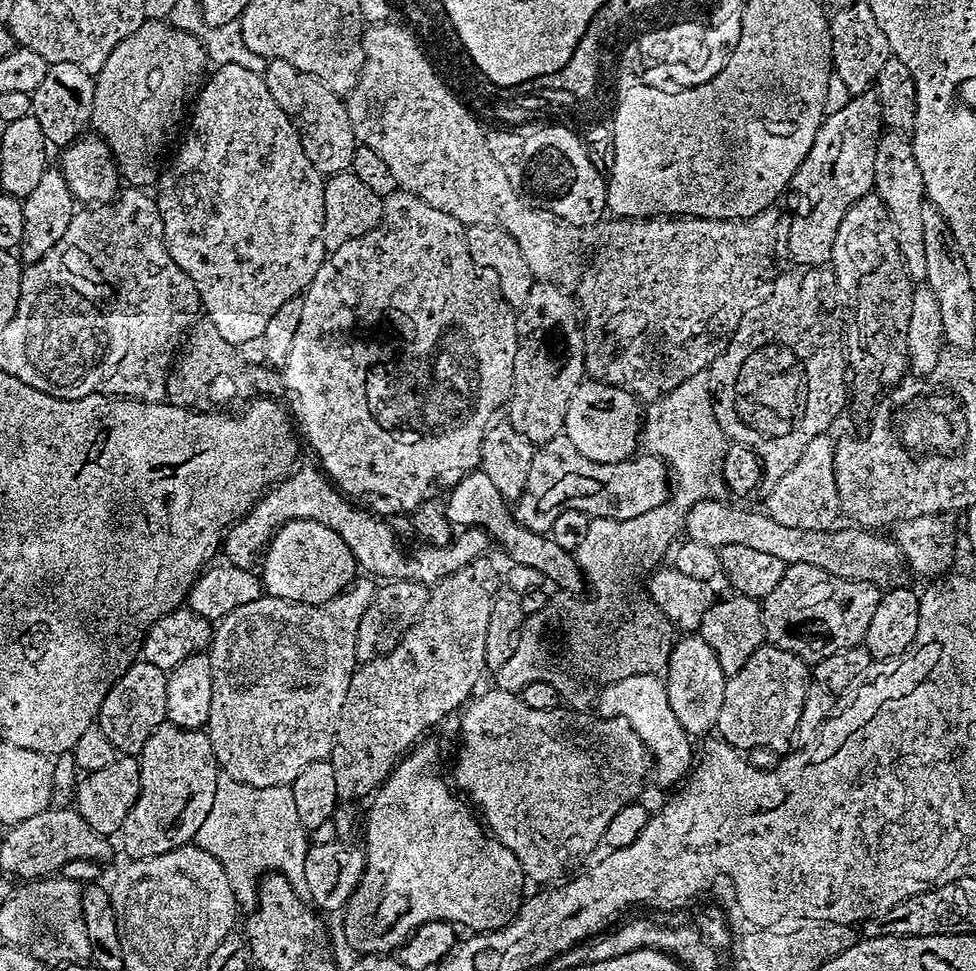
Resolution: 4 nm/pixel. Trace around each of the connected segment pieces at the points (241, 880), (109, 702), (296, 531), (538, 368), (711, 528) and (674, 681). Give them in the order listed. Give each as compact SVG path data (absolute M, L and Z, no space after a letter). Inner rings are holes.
M227 778L217 779L216 793L210 812L196 831L194 843L197 848L206 850L226 870L226 878L236 895L237 905L255 905L258 900L258 881L262 874L269 870L279 870L284 874L294 874L301 871L302 853L309 847L306 830L298 818L298 809L294 807L294 794L287 784L282 786L250 786L237 780ZM237 844L240 848L248 848L248 852L224 852Z
M140 658L108 685L108 692L100 702L98 727L106 734L113 749L124 754L139 753L145 738L160 722L158 720L167 717L166 682L165 669Z
M287 520L276 529L276 533L263 549L258 577L267 595L292 600L295 604L324 604L343 592L352 583L357 572L358 565L353 549L348 548L346 542L342 542L342 538L334 534L334 530L313 520Z
M547 282L533 283L526 302L519 305L516 312L518 346L514 350L514 382L506 405L506 413L508 412L506 420L518 435L526 437L535 446L543 446L546 442L550 442L550 438L563 433L566 410L570 406L572 395L576 393L576 388L586 380L581 341L576 339L568 340L565 344L556 344L556 336L552 333L559 324L564 324L568 320L568 300L560 292L563 291L557 285Z
M716 498L699 500L688 511L682 525L687 539L706 542L706 546L714 546L717 550L726 546L750 546L754 550L774 554L774 558L782 558L785 565L809 564L838 578L870 582L881 590L903 588L909 583L910 569L903 552L895 543L887 544L871 531L859 526L840 526L827 532L803 532L774 522L774 518L763 511L744 513L740 508L730 508L720 502Z
M684 634L672 645L672 653L666 669L666 687L670 698L670 710L678 722L688 731L689 736L707 737L715 729L718 714L722 711L725 674L714 658L714 650L699 634ZM681 639L681 640L680 640Z

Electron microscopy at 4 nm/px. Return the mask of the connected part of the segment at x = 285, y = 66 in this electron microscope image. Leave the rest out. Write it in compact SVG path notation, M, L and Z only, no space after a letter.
M267 61L262 75L274 102L278 102L278 106L282 106L282 110L295 119L302 150L306 158L314 162L314 170L318 170L325 178L349 171L358 145L347 103L318 78L298 70L298 66L290 66L290 62Z

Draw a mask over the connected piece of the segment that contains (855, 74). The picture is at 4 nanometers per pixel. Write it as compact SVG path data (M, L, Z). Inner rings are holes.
M856 2L850 8L835 9L831 13L828 29L832 35L834 75L842 78L849 97L860 96L869 91L876 83L879 70L892 56L890 42L886 42L886 34L882 34L870 6L866 2Z

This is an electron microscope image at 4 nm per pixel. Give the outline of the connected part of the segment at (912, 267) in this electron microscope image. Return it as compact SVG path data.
M885 131L876 144L874 154L875 195L882 198L894 226L894 238L898 238L898 250L913 281L927 281L926 242L922 231L922 206L926 202L922 170L918 170L918 158L914 158L911 139L905 133Z

